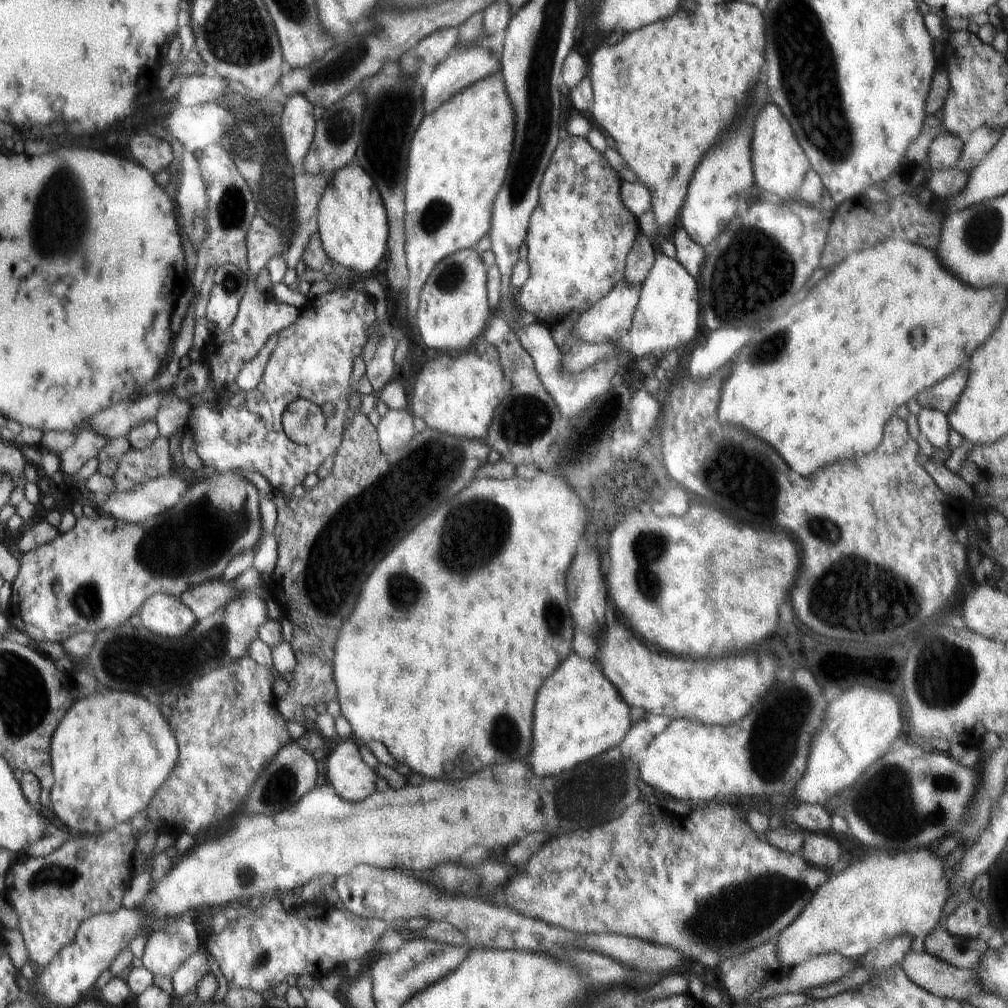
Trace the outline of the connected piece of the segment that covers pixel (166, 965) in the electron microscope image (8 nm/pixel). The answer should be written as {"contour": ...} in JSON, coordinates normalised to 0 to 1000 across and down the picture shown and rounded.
{"contour":[[[175,910],[147,931],[141,956],[152,967],[170,969],[196,940],[198,935],[192,915],[185,910]]]}

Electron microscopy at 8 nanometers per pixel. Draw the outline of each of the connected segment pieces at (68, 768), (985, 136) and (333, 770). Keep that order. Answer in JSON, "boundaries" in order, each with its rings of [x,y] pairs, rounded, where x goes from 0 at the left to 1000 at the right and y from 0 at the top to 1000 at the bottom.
{"boundaries":[[[[95,687],[73,696],[56,721],[50,737],[54,780],[49,793],[58,817],[88,828],[102,827],[115,815],[127,815],[151,796],[159,779],[178,753],[178,742],[168,715],[145,692],[127,687]]],[[[979,125],[966,128],[962,135],[959,135],[959,140],[955,143],[950,167],[961,172],[967,165],[970,165],[986,147],[993,131],[994,128],[986,128]]],[[[350,732],[335,736],[321,759],[325,777],[340,793],[359,796],[373,785],[374,767],[359,754]]]]}

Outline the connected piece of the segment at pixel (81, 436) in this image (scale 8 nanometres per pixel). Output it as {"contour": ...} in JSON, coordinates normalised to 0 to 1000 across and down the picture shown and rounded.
{"contour":[[[88,421],[73,431],[71,442],[59,451],[60,466],[64,470],[75,470],[87,454],[95,454],[106,440],[105,434],[93,429]]]}

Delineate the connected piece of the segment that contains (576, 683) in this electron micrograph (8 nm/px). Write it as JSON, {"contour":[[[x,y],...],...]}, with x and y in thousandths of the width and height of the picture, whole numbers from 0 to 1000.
{"contour":[[[567,647],[534,687],[530,732],[523,757],[535,771],[564,765],[604,742],[613,741],[626,721],[624,698],[599,671],[591,655],[579,654]]]}

